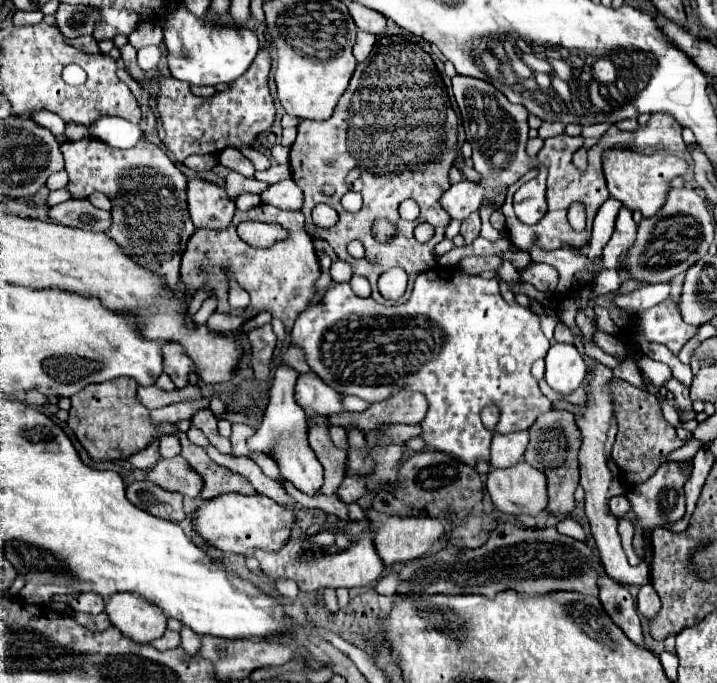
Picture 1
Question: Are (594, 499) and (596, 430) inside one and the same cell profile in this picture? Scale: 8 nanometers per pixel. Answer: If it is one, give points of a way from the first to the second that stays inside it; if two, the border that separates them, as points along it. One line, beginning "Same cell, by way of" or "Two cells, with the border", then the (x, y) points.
Same cell, by way of (597, 482), (590, 458)

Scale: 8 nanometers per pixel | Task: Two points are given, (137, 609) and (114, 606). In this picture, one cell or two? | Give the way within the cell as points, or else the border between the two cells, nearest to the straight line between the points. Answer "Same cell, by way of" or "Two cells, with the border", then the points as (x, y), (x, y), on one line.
Same cell, by way of (126, 608)

